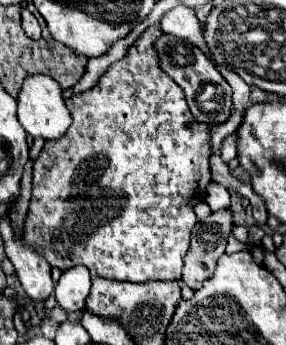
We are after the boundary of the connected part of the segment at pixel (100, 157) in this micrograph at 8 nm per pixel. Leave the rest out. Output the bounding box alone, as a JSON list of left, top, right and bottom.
[23,26,211,284]

